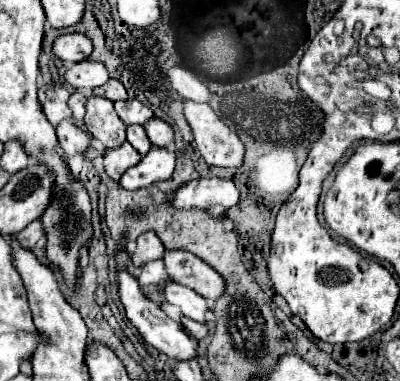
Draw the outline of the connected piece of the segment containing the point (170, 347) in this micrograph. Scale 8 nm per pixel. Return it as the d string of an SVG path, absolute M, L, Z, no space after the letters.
M118 249L116 253L116 265L118 265L118 295L120 295L120 301L126 309L126 315L130 319L130 323L138 329L138 333L142 335L142 339L152 345L154 349L158 349L160 353L164 353L166 357L174 359L174 361L190 361L190 359L196 359L198 357L198 341L176 321L172 321L162 309L160 305L152 303L150 299L144 297L144 293L140 291L140 285L138 281L128 273L124 271L124 265L128 261L128 255L124 249Z

